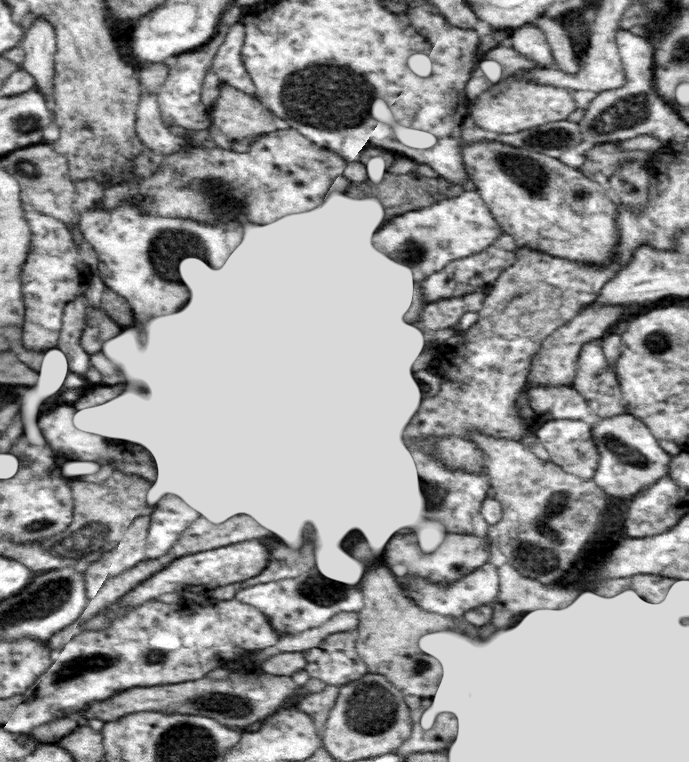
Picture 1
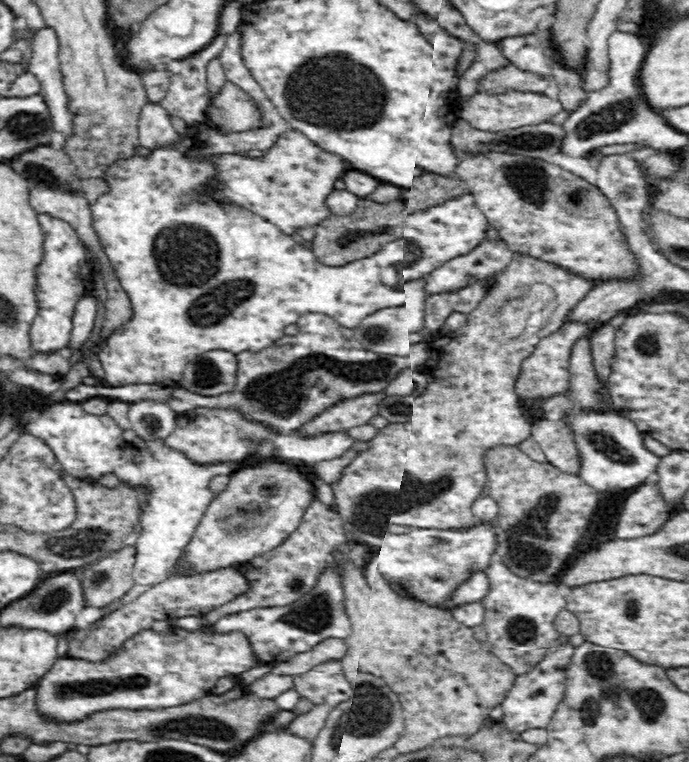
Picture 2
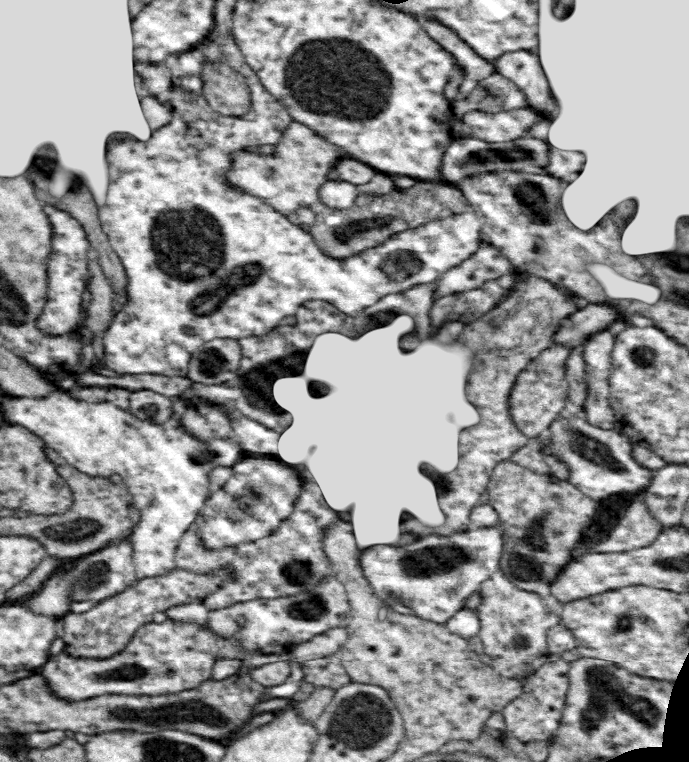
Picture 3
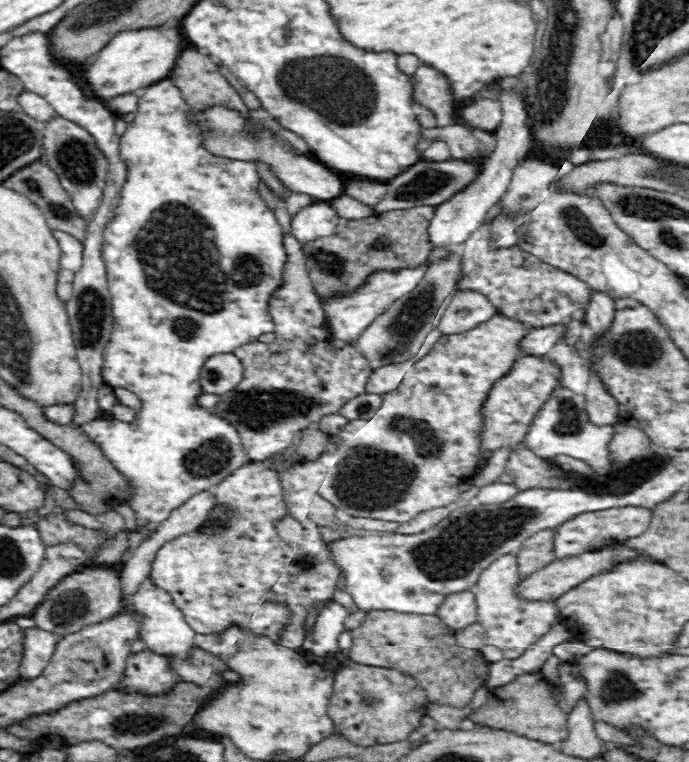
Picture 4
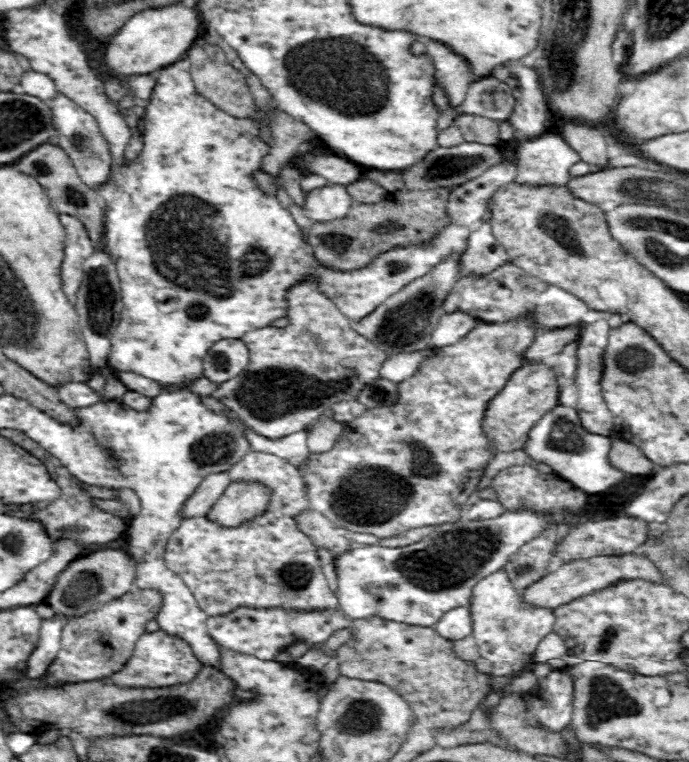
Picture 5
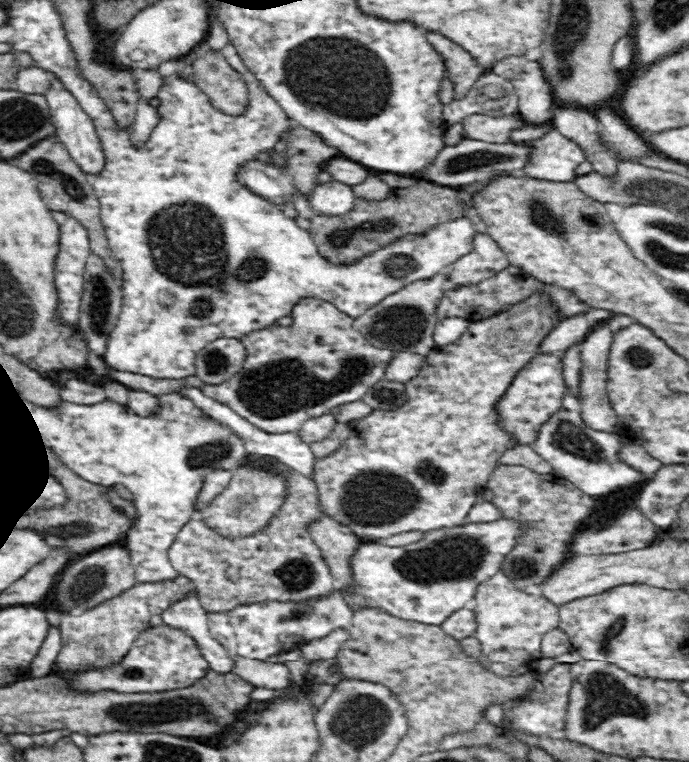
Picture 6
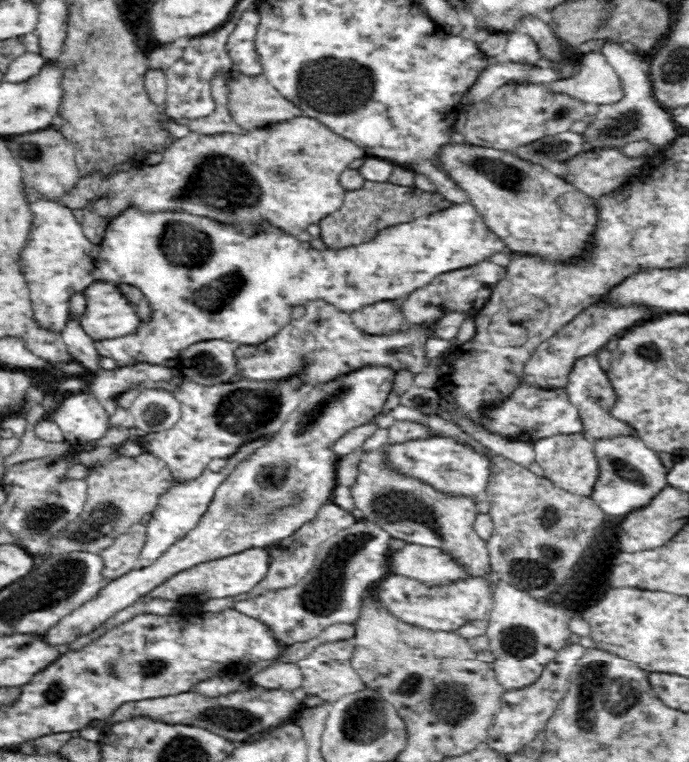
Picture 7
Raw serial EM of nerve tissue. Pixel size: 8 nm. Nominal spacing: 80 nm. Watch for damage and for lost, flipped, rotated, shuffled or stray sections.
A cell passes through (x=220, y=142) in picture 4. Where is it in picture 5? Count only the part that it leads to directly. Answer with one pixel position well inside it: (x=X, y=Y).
(x=338, y=171)

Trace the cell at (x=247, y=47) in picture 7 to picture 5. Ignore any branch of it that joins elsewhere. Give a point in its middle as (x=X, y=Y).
(x=185, y=220)

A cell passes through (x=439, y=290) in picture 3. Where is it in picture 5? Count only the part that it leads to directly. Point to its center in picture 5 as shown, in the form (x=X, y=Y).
(x=485, y=255)

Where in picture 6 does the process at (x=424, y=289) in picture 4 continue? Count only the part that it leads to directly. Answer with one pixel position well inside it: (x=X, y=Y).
(x=405, y=322)

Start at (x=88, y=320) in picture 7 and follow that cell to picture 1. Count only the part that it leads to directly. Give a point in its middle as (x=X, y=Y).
(x=100, y=330)

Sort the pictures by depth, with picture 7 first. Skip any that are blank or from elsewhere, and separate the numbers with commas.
7, 1, 2, 3, 6, 5, 4

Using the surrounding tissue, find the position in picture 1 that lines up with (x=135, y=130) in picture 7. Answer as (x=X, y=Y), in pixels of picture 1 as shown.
(x=127, y=143)

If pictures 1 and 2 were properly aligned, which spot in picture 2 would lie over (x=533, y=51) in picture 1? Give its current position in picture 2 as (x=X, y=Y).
(x=527, y=52)

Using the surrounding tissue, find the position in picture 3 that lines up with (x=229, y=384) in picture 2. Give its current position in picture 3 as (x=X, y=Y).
(x=231, y=372)

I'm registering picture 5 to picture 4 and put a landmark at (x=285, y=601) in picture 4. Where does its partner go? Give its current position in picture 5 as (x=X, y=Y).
(x=275, y=615)

